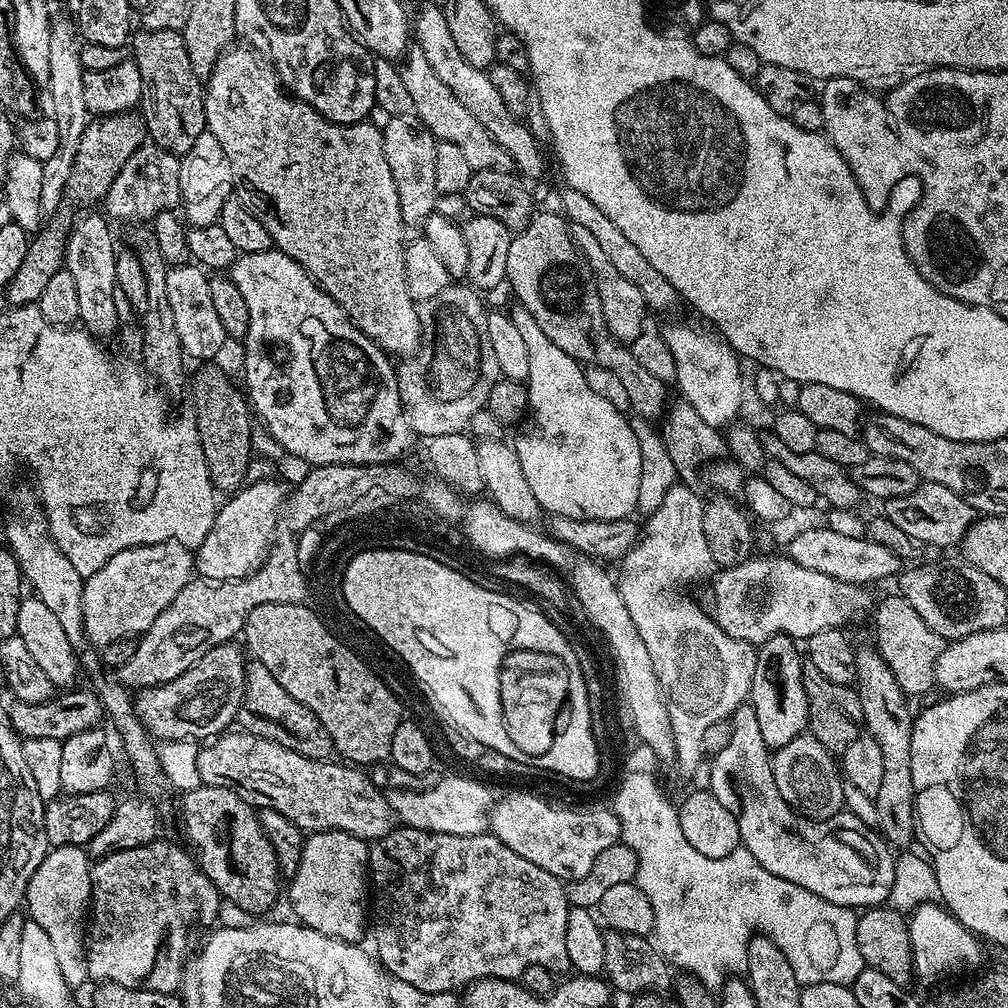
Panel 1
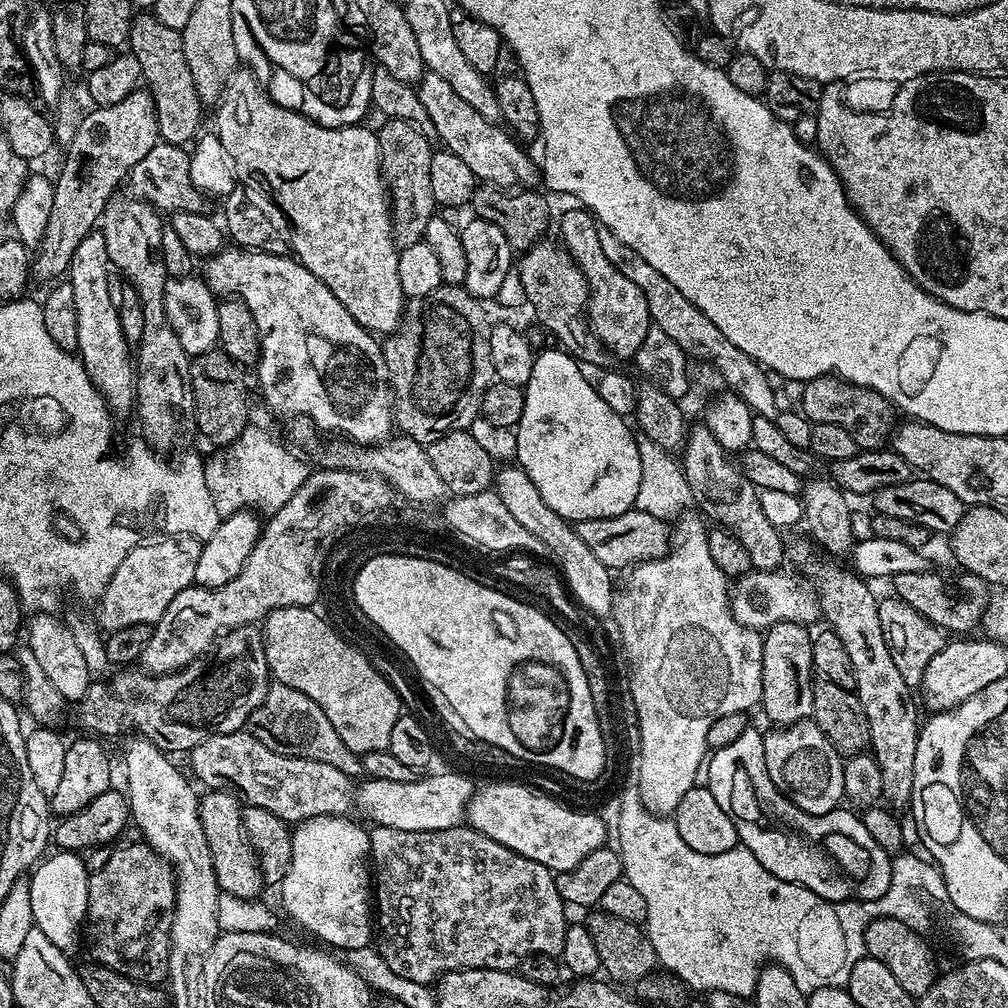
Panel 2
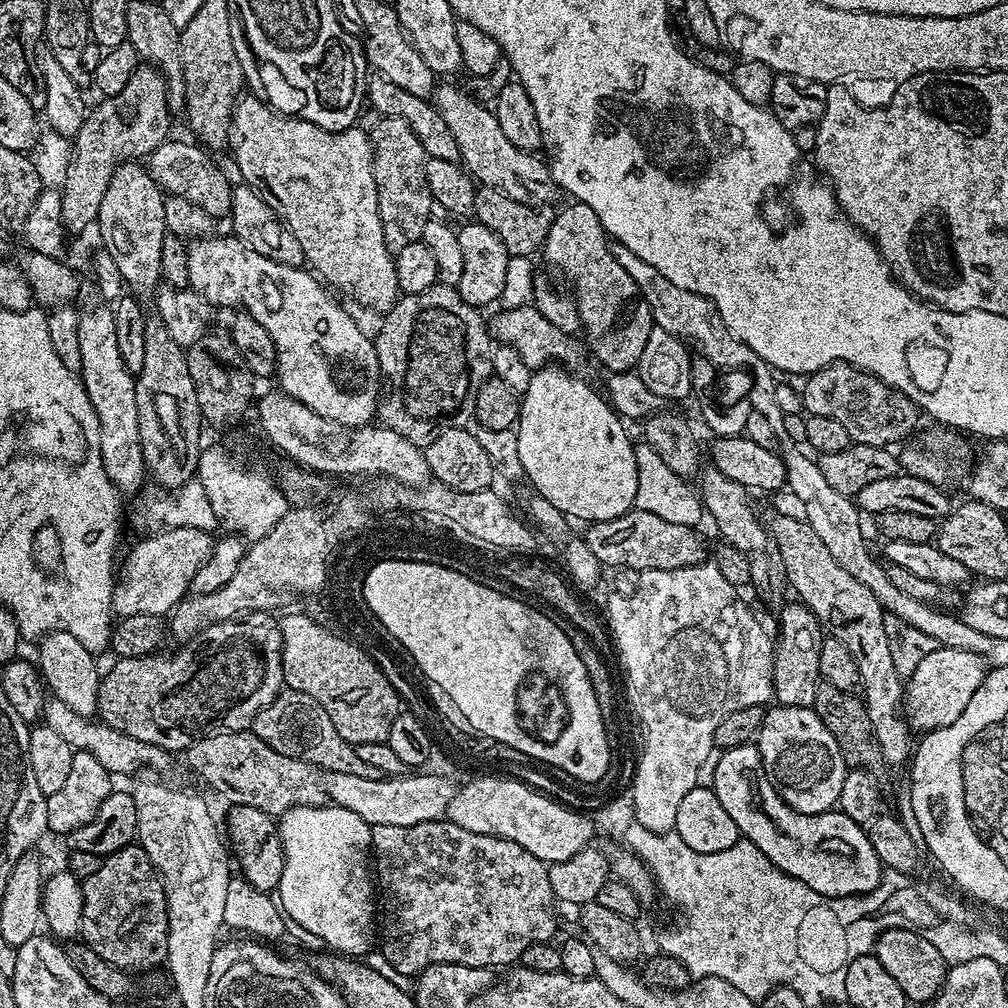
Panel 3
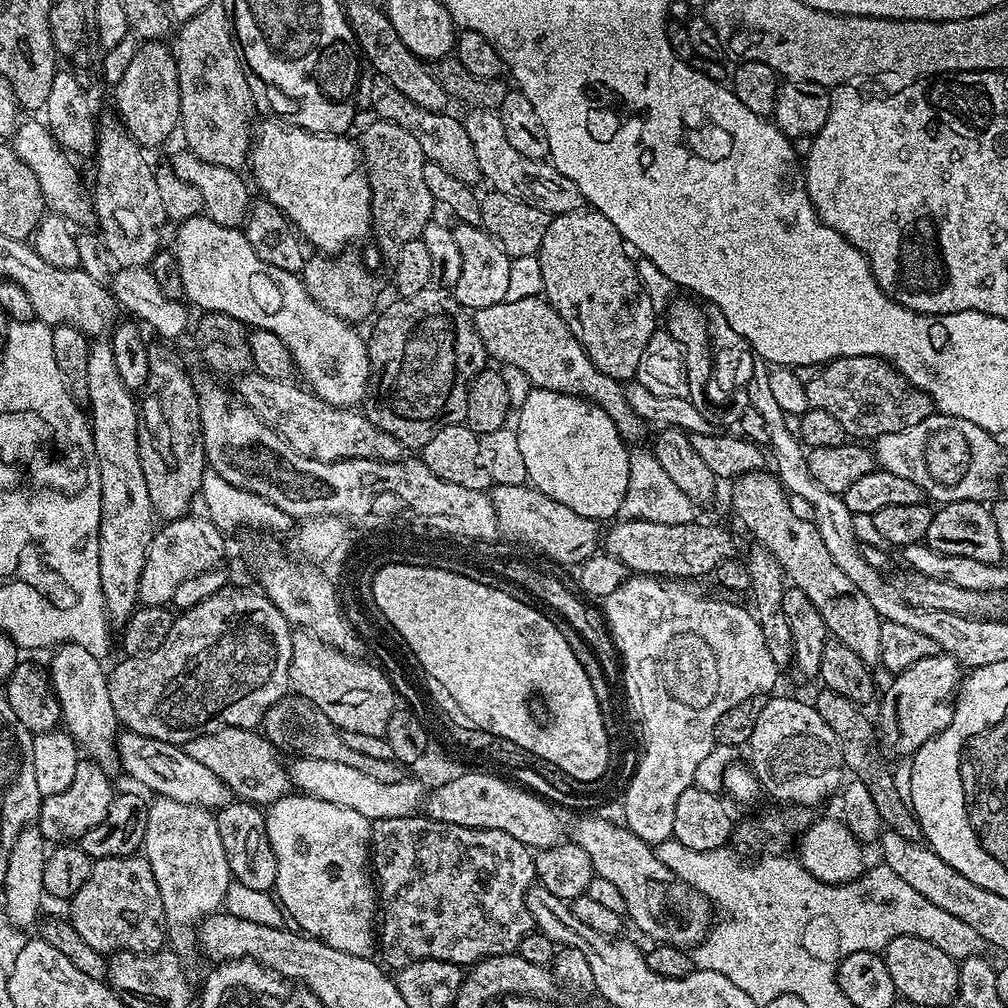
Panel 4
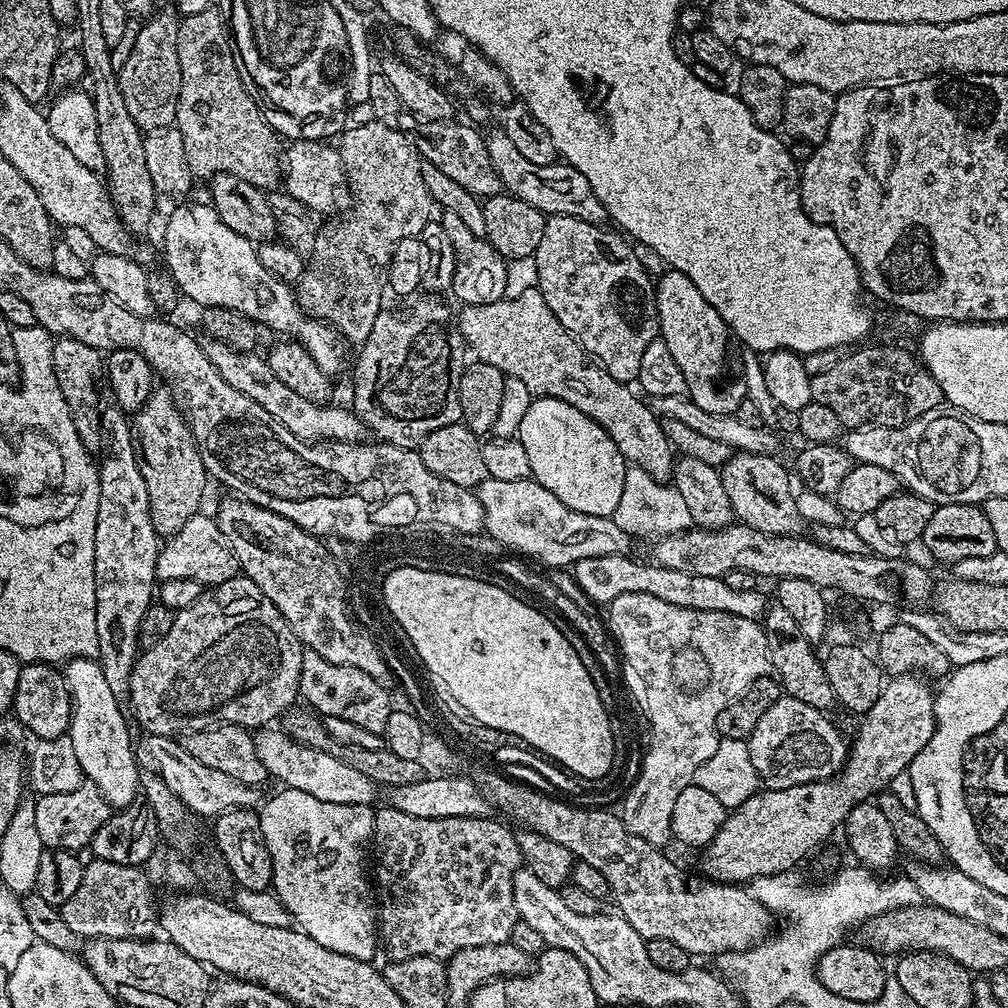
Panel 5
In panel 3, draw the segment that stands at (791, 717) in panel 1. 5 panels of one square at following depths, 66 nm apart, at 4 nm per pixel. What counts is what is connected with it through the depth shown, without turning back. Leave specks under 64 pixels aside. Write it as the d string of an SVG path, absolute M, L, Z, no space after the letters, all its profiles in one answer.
M799 602L786 604L779 609L780 640L778 636L772 654L772 694L777 705L810 708L814 702L816 686L822 680L820 647L825 633L822 631L820 621L807 606Z

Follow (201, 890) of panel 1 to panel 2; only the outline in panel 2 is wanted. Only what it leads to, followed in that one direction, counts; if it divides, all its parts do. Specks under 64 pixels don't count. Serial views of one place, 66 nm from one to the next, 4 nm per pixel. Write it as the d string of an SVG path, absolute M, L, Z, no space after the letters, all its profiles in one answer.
M145 842L137 843L109 851L106 866L89 875L86 932L92 935L95 963L131 980L159 985L168 975L176 882L171 864Z

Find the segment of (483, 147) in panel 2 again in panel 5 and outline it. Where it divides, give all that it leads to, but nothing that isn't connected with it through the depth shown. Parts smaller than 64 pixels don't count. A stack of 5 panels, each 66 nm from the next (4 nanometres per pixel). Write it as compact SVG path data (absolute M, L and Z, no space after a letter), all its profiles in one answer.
M496 130L493 136L489 135L487 142L490 162L494 162L494 170L500 178L505 193L517 196L522 202L530 202L530 206L548 216L573 216L599 225L608 220L608 211L604 209L602 202L598 202L594 186L586 182L586 174L574 170L563 162L534 166L534 162L522 158L522 154L514 150L514 142L510 142L510 138L506 138L502 130Z

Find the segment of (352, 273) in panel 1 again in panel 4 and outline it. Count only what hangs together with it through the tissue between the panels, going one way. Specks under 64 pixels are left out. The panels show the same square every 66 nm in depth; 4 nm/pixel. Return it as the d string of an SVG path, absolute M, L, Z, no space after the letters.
M268 118L268 121L265 122L264 125L261 126L261 128L259 129L258 127L255 129L253 138L252 138L252 147L250 149L250 169L252 168L252 176L251 179L254 181L255 184L255 180L256 179L256 184L258 187L261 188L262 191L262 196L263 199L269 200L270 203L272 203L272 205L274 205L274 207L276 209L278 209L278 211L283 212L285 216L288 217L288 223L292 225L293 228L296 229L297 233L299 233L299 235L301 237L303 237L303 239L305 241L307 241L307 243L309 245L311 245L310 243L313 244L315 251L317 253L325 253L325 254L339 254L345 251L345 249L347 249L349 246L356 246L354 244L358 243L359 240L364 240L366 238L369 239L370 233L373 231L372 229L372 214L371 214L371 188L370 185L368 185L368 175L365 172L365 166L362 163L362 159L361 159L361 149L358 147L357 141L355 139L353 140L347 140L349 137L347 135L344 134L333 134L330 132L307 132L304 128L293 128L283 122L281 122L279 119L276 118Z

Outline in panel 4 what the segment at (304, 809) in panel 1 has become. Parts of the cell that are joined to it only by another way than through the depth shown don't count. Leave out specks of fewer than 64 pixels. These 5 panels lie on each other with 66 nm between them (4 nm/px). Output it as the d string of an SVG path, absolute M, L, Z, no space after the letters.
M220 728L217 732L207 732L198 738L190 738L183 746L201 766L218 774L226 782L233 797L249 801L257 806L273 804L290 792L290 772L280 765L281 757L269 740L265 740L259 731L250 728Z

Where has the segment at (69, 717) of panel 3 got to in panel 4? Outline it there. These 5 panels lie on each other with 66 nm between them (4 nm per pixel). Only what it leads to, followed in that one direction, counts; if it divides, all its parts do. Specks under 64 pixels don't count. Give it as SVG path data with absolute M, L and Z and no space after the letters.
M124 730L116 737L116 754L119 767L121 769L124 767L125 774L130 779L137 780L142 787L149 788L157 797L165 796L176 802L196 804L198 807L209 810L219 810L233 799L232 791L228 789L226 782L222 782L222 778L218 778L218 774L213 774L206 766L201 766L194 758L190 758L190 754L186 754L181 745L158 742L158 738L150 738L137 732Z

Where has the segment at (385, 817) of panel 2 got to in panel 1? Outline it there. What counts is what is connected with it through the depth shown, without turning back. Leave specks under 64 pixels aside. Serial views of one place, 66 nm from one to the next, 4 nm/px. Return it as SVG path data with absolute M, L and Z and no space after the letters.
M444 774L437 779L430 790L415 792L402 790L387 793L388 804L393 817L401 825L438 834L458 834L459 836L479 836L488 828L488 813L492 811L494 796L488 793L484 784L471 780L468 776Z

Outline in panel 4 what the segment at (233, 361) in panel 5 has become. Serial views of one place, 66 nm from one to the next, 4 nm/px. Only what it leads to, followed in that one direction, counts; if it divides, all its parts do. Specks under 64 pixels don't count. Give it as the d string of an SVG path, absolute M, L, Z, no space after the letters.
M249 370L239 377L238 395L249 408L273 428L285 442L294 446L298 454L314 458L318 462L334 463L336 460L398 460L402 456L402 445L386 430L378 430L363 411L350 408L335 408L320 400L307 387L291 384L291 379L266 378L262 373Z

